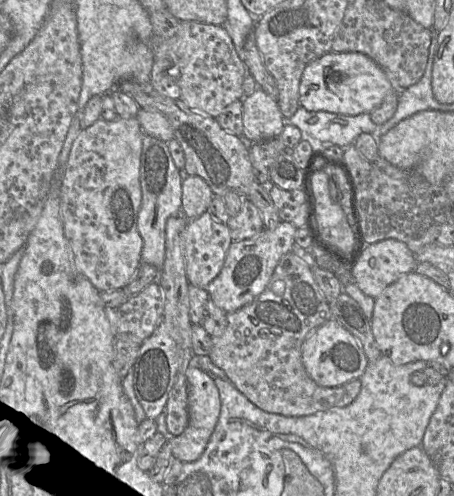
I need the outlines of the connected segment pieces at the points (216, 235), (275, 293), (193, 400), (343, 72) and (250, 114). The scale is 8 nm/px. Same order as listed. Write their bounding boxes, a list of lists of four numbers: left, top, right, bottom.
[[183,211,232,288],[209,252,361,417],[169,366,221,462],[299,52,394,116],[242,88,285,142]]

